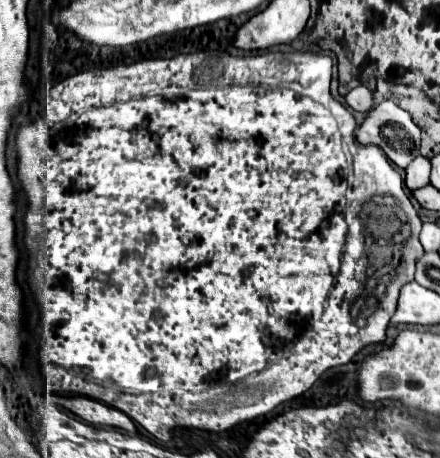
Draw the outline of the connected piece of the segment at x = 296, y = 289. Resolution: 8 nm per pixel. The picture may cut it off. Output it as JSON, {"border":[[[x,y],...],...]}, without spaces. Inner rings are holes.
{"border":[[[204,50],[204,52],[196,52],[196,54],[186,54],[186,56],[192,56],[192,58],[170,58],[170,59],[143,59],[142,62],[134,62],[130,66],[110,66],[106,70],[87,70],[77,73],[73,76],[69,76],[64,79],[60,86],[64,86],[65,95],[58,100],[47,97],[46,106],[42,116],[35,118],[32,124],[28,126],[22,126],[16,134],[16,148],[18,148],[18,178],[22,182],[22,186],[42,186],[42,168],[44,168],[44,226],[42,226],[42,212],[30,212],[30,196],[28,196],[28,212],[26,212],[26,238],[32,238],[36,242],[36,246],[42,250],[42,238],[44,240],[44,256],[46,256],[46,270],[50,272],[50,278],[56,280],[54,288],[50,288],[50,300],[44,302],[44,322],[48,322],[52,328],[54,328],[54,340],[52,340],[52,346],[48,348],[48,360],[50,360],[50,350],[52,356],[56,356],[56,366],[62,366],[68,374],[70,374],[70,384],[68,384],[68,394],[76,394],[76,396],[88,396],[92,400],[100,400],[124,414],[128,414],[134,422],[138,422],[144,430],[148,430],[156,440],[160,442],[170,442],[172,440],[172,432],[178,430],[178,428],[184,428],[184,430],[204,430],[204,432],[224,432],[240,422],[246,422],[246,420],[254,420],[270,410],[274,410],[278,404],[282,402],[288,402],[300,394],[304,394],[320,376],[322,372],[326,372],[328,368],[336,368],[336,366],[342,366],[342,364],[348,364],[362,348],[366,346],[376,346],[376,344],[384,344],[386,342],[386,328],[388,328],[388,322],[396,310],[396,304],[398,304],[398,294],[400,294],[400,288],[406,284],[406,282],[412,282],[414,280],[414,270],[416,270],[416,260],[424,254],[422,250],[422,244],[418,240],[418,234],[420,234],[420,228],[422,228],[422,222],[410,202],[410,198],[406,196],[404,192],[404,180],[402,176],[392,168],[390,162],[386,162],[386,156],[382,150],[378,150],[376,146],[362,146],[360,142],[357,142],[354,132],[357,127],[356,120],[350,111],[350,109],[340,102],[336,102],[330,94],[330,74],[334,66],[333,56],[326,51],[291,51],[282,54],[282,52],[264,52],[264,54],[256,54],[256,56],[230,56],[228,52],[210,52],[210,50]],[[166,86],[182,86],[182,88],[192,88],[192,90],[186,90],[186,94],[182,94],[182,88],[176,88],[180,92],[174,92],[172,90],[158,90],[158,88],[166,88]],[[152,90],[158,90],[156,96],[150,96]],[[86,111],[80,116],[70,116],[73,112]],[[344,154],[352,154],[352,166],[354,166],[354,182],[352,182],[352,190],[354,190],[354,200],[370,200],[372,196],[394,196],[400,204],[400,208],[404,208],[406,216],[408,216],[408,224],[410,224],[410,230],[412,230],[412,236],[408,240],[408,244],[402,248],[402,260],[398,264],[398,268],[394,272],[366,272],[368,268],[368,258],[364,256],[364,246],[366,246],[366,238],[358,238],[354,236],[354,232],[350,232],[350,220],[346,220],[346,182],[342,182],[342,178],[348,176],[348,166],[346,156]],[[310,316],[322,316],[322,318],[314,318],[314,326],[310,326],[310,330],[306,330],[306,334],[302,334],[302,338],[298,340],[292,340],[292,334],[294,334],[294,328],[298,322],[310,322]]]}

